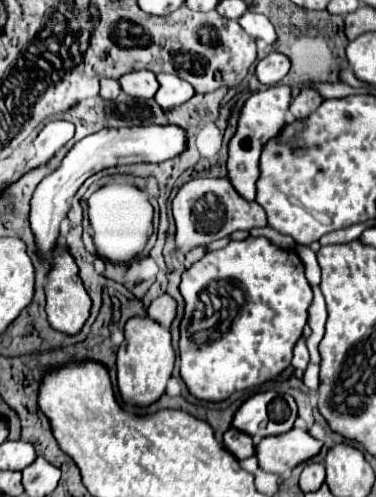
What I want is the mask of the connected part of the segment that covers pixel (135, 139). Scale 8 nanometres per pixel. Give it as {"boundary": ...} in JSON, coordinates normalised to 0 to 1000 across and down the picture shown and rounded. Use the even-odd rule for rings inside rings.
{"boundary":[[[468,249],[346,254],[346,258],[314,258],[314,262],[282,258],[282,262],[239,270],[223,282],[202,286],[197,298],[170,314],[154,342],[144,342],[133,354],[122,354],[101,370],[101,378],[85,394],[80,455],[85,455],[85,467],[96,471],[96,491],[101,491],[106,511],[122,523],[133,523],[133,503],[149,495],[149,483],[160,475],[160,447],[176,439],[176,427],[186,419],[181,402],[207,386],[207,378],[223,370],[229,358],[239,358],[293,334],[457,322],[495,302],[500,302],[500,270],[489,258],[479,258]]]}

